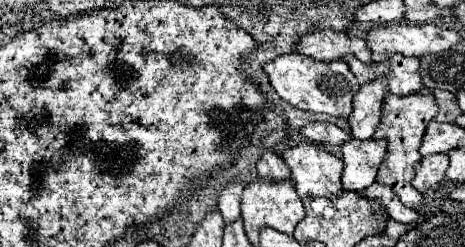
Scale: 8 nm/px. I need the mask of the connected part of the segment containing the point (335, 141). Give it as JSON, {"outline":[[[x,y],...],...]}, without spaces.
{"outline":[[[312,123],[300,129],[300,133],[304,133],[316,145],[344,145],[344,141],[352,139],[348,131],[342,131],[334,123]]]}

